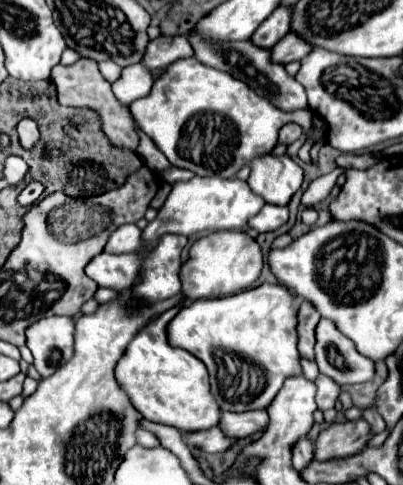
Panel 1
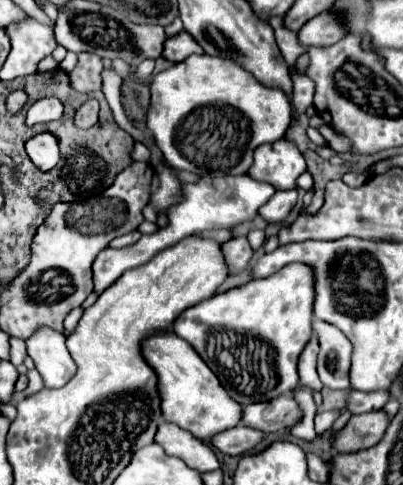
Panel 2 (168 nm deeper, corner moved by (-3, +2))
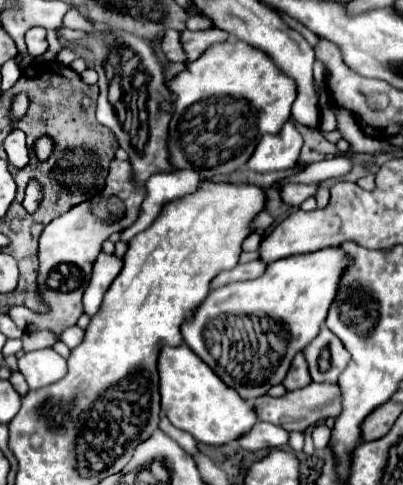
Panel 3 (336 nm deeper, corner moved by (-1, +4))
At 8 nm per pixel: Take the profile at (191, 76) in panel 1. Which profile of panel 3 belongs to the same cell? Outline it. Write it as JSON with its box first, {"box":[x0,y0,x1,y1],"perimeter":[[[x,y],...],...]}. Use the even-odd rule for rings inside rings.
{"box":[167,38,297,178],"perimeter":[[[229,38],[227,42],[211,46],[199,60],[189,62],[187,70],[167,82],[169,90],[177,94],[175,112],[169,124],[171,162],[177,168],[191,168],[201,178],[229,176],[243,168],[251,158],[263,134],[277,134],[291,116],[291,104],[297,96],[295,80],[289,78],[267,54],[259,52],[247,42]]]}

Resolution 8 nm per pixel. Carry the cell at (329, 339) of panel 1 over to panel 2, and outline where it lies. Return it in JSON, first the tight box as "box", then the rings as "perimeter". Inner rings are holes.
{"box":[313,320,351,390],"perimeter":[[[313,320],[313,330],[319,334],[319,364],[317,372],[327,388],[349,390],[349,368],[351,368],[351,342],[349,338],[323,320]]]}

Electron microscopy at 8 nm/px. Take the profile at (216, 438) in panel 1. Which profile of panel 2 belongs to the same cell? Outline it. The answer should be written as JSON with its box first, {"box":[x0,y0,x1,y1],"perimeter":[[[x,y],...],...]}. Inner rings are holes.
{"box":[211,424,261,456],"perimeter":[[[237,424],[235,428],[229,428],[225,432],[219,432],[217,436],[211,438],[211,444],[221,450],[223,454],[229,456],[241,456],[245,454],[249,448],[253,448],[257,442],[261,440],[261,432],[253,430],[249,426]]]}

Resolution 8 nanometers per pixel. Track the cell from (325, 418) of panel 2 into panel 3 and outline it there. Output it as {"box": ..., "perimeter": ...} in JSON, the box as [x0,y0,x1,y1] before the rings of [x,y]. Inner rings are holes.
{"box":[313,422,331,450],"perimeter":[[[321,422],[313,428],[313,446],[315,450],[323,450],[327,444],[329,444],[329,436],[331,436],[331,430]]]}

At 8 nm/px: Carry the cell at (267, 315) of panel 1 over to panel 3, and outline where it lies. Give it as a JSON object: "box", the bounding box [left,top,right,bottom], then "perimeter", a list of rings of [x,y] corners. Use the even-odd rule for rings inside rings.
{"box":[181,246,351,400],"perimeter":[[[339,246],[323,248],[309,254],[275,260],[267,266],[261,278],[247,280],[247,282],[233,282],[223,288],[217,288],[197,308],[193,320],[183,324],[181,330],[183,330],[185,344],[205,364],[209,364],[211,370],[227,386],[233,386],[241,394],[241,398],[255,400],[267,394],[271,386],[283,382],[293,356],[301,352],[319,334],[319,328],[325,322],[329,306],[337,294],[339,278],[343,276],[343,270],[349,264],[351,264],[351,258]]]}

